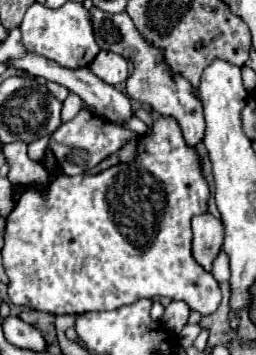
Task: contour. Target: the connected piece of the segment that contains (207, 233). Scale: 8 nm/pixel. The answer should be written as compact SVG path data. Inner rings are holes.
M202 213L196 215L192 219L192 253L196 257L196 261L210 271L212 269L212 261L216 257L216 253L222 249L222 241L224 241L224 227L222 221L216 219L210 213Z

